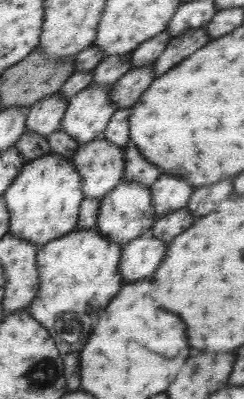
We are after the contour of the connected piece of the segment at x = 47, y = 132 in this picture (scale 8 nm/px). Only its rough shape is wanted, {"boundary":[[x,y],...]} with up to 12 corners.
{"boundary":[[60,92],[25,111],[26,131],[48,138],[60,130],[67,100]]}

